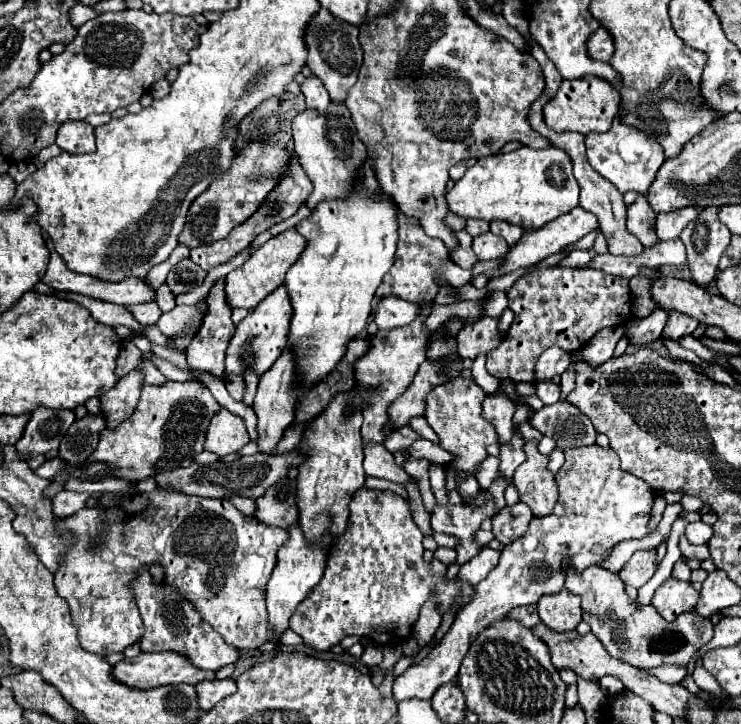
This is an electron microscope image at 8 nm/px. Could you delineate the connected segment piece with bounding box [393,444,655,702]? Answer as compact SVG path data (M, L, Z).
M599 444L567 448L565 464L559 468L555 480L559 498L551 516L533 518L527 532L503 548L497 568L475 586L475 598L457 612L445 638L417 666L409 666L395 678L393 696L397 702L407 698L431 698L441 684L451 682L471 640L493 620L505 618L515 606L537 604L541 596L559 592L565 584L569 562L575 572L583 572L589 566L601 564L621 540L649 534L647 520L651 520L655 492L647 482L623 472L611 448L601 448Z

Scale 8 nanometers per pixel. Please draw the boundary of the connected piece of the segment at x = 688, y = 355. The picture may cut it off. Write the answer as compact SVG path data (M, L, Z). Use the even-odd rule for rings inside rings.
M664 340L664 345L668 348L670 354L676 359L685 359L692 361L702 368L707 368L712 365L710 362L703 361L694 352L683 348L678 343L670 340Z

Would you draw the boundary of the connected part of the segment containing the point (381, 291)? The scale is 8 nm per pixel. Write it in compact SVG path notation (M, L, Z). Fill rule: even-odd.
M399 212L399 242L397 242L397 254L395 254L395 264L391 266L391 270L387 272L387 276L383 276L381 286L377 288L377 298L385 298L385 296L399 296L407 302L413 304L421 304L421 302L431 302L437 296L437 284L435 284L435 276L437 272L441 272L441 276L451 284L451 286L465 286L471 282L471 270L463 270L457 264L453 264L447 256L445 244L437 238L431 238L423 232L419 220L405 216L403 212Z

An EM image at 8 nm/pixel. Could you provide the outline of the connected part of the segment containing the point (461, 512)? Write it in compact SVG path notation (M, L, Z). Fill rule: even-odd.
M487 494L486 504L479 508L469 508L467 504L447 504L447 506L439 506L435 504L433 512L431 512L431 528L435 532L443 532L449 536L457 538L457 562L465 564L471 558L475 558L483 546L477 544L475 540L475 532L479 530L481 522L485 518L493 518L495 516L495 506L491 496Z

